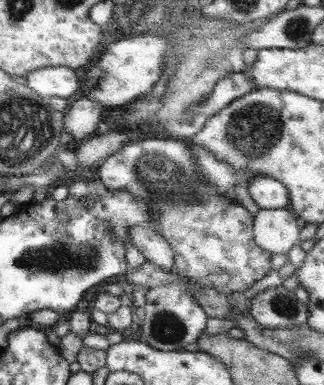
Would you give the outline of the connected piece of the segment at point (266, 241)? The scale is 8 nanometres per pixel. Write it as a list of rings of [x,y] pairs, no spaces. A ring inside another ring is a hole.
[[[285,208],[258,209],[253,215],[253,240],[258,247],[272,254],[286,254],[298,238],[296,218]]]

